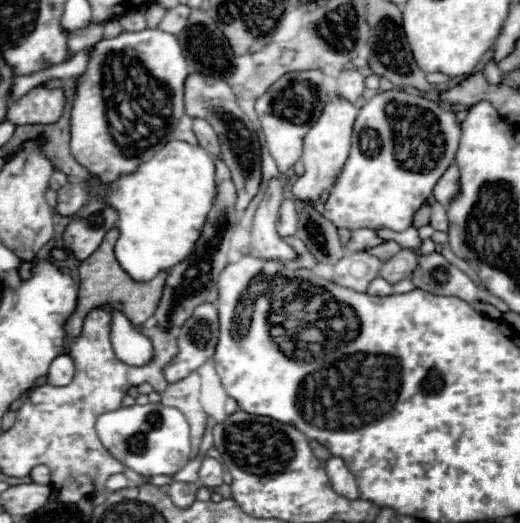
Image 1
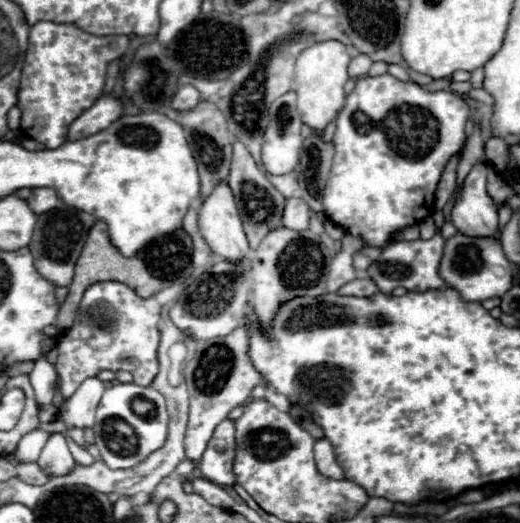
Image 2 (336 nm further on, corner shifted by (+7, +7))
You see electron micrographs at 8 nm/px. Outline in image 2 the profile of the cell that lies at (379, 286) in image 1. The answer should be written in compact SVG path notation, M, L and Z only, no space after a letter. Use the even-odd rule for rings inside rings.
M368 276L356 278L338 290L338 294L346 294L346 296L372 296L376 292L378 292L378 286Z

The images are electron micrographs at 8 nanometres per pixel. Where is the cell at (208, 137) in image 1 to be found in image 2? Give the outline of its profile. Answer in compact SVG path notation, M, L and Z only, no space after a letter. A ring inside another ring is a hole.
M184 86L174 94L172 108L174 110L190 110L190 108L194 108L194 104L198 104L198 100L202 100L200 92L194 86Z

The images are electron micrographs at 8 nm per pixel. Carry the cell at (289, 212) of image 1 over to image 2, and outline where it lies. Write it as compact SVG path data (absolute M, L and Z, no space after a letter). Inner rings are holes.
M288 198L282 214L282 224L290 230L306 230L310 220L310 208L300 198Z

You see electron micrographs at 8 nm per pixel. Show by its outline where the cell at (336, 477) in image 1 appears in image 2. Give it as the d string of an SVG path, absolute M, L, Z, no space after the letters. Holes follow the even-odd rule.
M326 438L316 442L316 446L314 446L314 460L316 460L316 468L320 470L320 474L324 474L328 478L334 478L334 480L342 480L344 478L344 472L342 472L342 468L336 462L332 444Z

